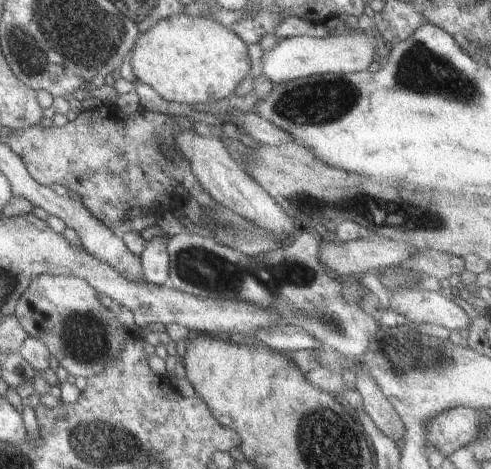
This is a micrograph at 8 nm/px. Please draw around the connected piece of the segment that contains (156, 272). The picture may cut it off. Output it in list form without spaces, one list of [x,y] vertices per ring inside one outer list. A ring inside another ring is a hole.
[[[155,236],[145,241],[143,250],[138,254],[140,272],[143,280],[154,285],[165,282],[168,275],[168,254],[166,244],[169,236]]]

